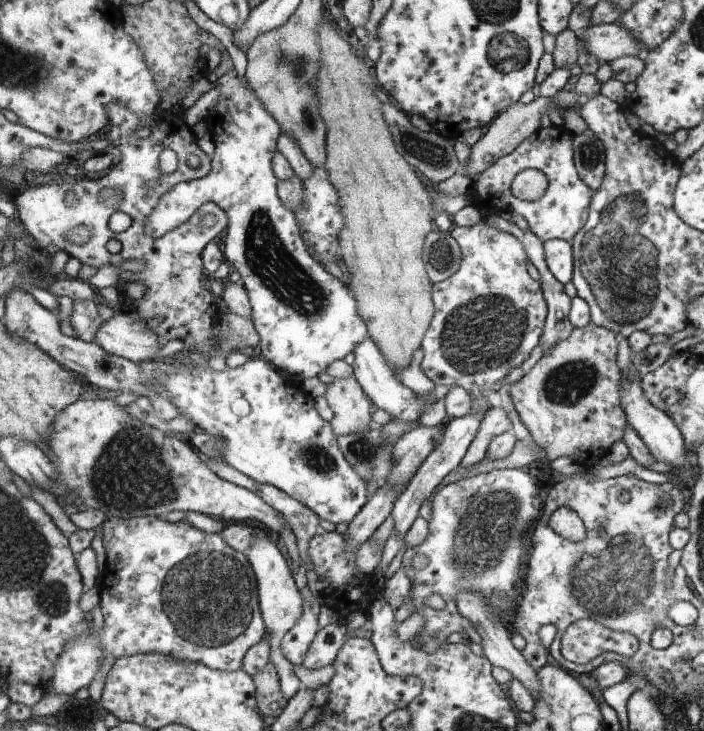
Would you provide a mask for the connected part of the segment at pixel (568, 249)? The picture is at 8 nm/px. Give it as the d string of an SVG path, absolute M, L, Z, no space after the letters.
M549 239L544 244L546 261L561 284L574 279L575 253L572 243L565 239Z

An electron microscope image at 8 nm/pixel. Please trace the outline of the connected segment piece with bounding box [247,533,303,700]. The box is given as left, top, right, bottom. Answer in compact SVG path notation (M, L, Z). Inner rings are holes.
M256 533L256 538L249 549L247 558L251 561L258 578L260 605L267 629L266 638L271 647L270 662L277 667L282 691L291 700L302 689L303 684L301 680L297 679L295 666L283 654L282 642L288 632L299 622L299 618L303 616L303 598L297 584L295 584L295 578L291 574L291 568L289 568L285 556L281 554L281 550L273 542L269 542L269 538L264 537L262 539Z

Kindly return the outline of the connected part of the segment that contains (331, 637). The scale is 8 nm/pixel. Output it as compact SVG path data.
M340 621L323 627L313 639L307 654L304 666L306 668L323 668L334 664L341 647L349 640L347 626Z

